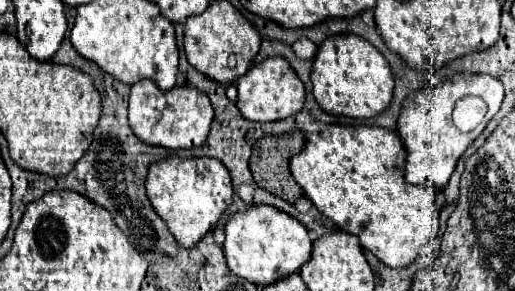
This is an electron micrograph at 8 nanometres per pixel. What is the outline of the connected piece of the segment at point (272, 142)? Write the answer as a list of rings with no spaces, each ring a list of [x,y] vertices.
[[[298,130],[280,134],[280,136],[266,134],[260,140],[256,140],[256,146],[252,146],[252,180],[254,180],[252,186],[268,190],[270,194],[276,194],[286,202],[296,202],[302,196],[302,188],[292,178],[288,164],[290,164],[290,158],[304,148],[304,142],[306,142],[304,134]]]

